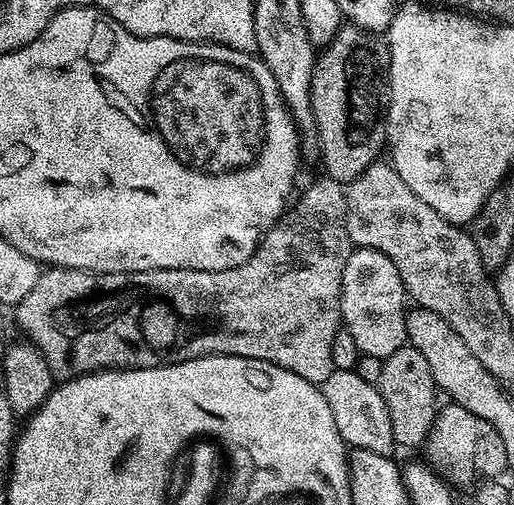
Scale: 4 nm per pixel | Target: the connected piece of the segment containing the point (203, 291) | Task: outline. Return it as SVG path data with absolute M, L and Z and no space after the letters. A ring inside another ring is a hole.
M319 176L303 192L302 199L296 202L287 209L281 220L263 233L262 241L249 260L227 270L141 270L127 274L96 274L92 270L73 270L63 266L43 269L40 280L36 280L36 284L32 287L32 292L28 292L28 296L24 296L24 300L20 300L17 304L18 326L26 333L23 335L33 346L42 351L51 372L62 380L78 378L82 374L97 374L100 370L156 368L207 358L210 354L235 354L271 362L288 372L296 372L296 376L304 376L304 380L320 384L328 380L328 376L335 369L332 364L332 344L336 340L336 332L342 326L342 277L344 264L352 249L346 227L346 191L343 183Z

